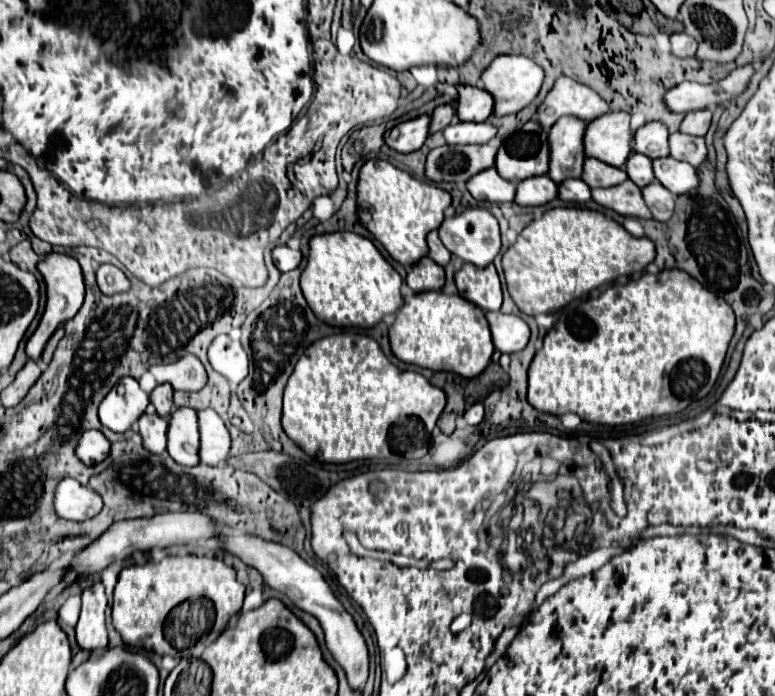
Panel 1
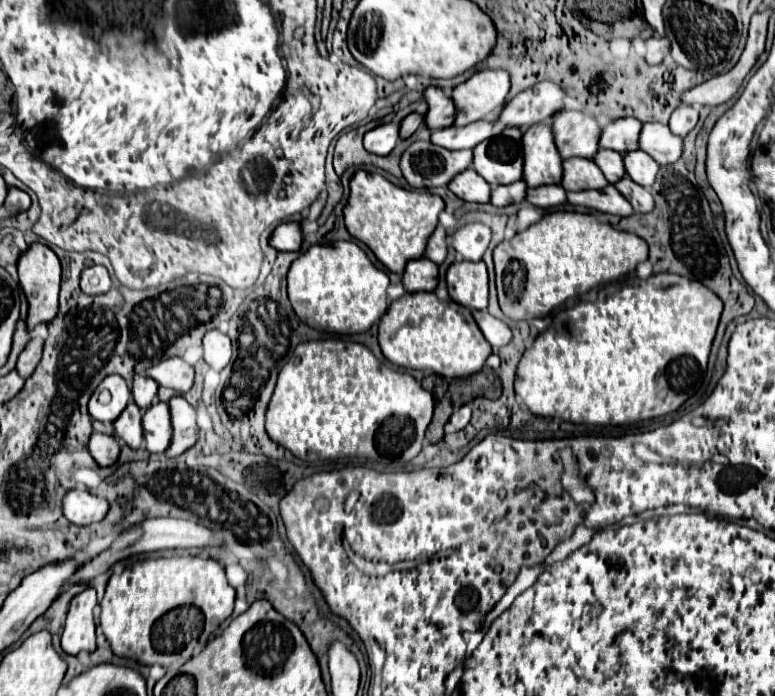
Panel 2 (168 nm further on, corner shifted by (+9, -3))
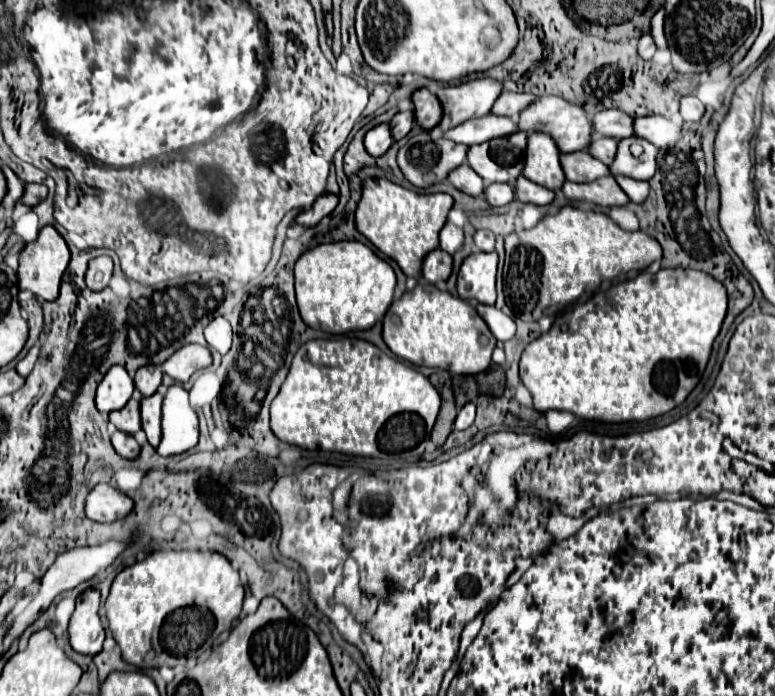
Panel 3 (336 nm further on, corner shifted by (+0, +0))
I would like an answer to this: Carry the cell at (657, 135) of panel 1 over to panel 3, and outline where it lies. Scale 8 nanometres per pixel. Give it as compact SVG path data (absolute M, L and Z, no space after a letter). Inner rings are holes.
M618 109L600 111L594 117L594 139L612 137L616 141L622 141L632 135L634 135L634 119L626 113L620 113Z

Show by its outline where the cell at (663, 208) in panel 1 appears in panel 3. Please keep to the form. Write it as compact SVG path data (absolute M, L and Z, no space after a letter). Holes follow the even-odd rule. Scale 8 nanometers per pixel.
M614 175L614 179L622 187L622 191L626 191L626 195L630 197L632 203L646 201L646 197L650 193L648 181L638 181L638 179L632 179L632 177L622 177L622 175Z

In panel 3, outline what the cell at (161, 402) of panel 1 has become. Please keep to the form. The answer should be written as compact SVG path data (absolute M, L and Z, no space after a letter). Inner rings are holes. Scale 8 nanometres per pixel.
M144 365L144 367L140 367L136 371L134 383L136 383L136 389L144 397L150 397L150 395L154 395L158 391L158 387L162 383L162 371L156 365Z

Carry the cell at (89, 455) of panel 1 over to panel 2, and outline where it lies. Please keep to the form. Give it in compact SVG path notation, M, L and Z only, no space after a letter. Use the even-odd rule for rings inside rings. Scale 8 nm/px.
M93 432L89 440L89 452L99 466L111 466L119 458L119 444L115 436Z

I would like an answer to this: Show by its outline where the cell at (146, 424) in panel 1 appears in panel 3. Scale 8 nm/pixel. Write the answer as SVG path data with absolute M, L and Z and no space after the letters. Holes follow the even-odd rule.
M130 399L124 409L118 409L118 411L112 411L110 413L110 421L116 425L118 431L124 431L124 433L138 433L142 427L140 423L140 401L138 399Z

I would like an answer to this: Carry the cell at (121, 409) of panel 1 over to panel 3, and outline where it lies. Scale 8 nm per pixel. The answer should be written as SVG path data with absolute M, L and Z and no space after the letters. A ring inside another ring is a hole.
M114 365L96 391L96 407L98 411L118 411L122 409L134 393L134 381L126 373L124 367Z

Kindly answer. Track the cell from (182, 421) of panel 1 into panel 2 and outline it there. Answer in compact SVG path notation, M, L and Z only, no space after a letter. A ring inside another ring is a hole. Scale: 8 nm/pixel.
M165 402L151 404L143 414L143 438L149 452L163 452L169 446L169 406Z

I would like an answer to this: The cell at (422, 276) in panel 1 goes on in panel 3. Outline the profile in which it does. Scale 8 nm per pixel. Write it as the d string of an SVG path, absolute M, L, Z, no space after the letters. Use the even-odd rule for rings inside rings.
M434 249L432 253L428 253L424 257L422 263L422 279L426 279L428 283L438 283L438 281L446 281L452 273L452 257L442 251L442 249Z

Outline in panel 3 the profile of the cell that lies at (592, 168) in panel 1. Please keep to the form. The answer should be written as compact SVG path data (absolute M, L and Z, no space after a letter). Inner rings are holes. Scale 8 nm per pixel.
M578 151L578 153L562 153L562 169L566 173L568 181L574 183L590 183L598 177L610 175L610 169L590 155L590 151Z

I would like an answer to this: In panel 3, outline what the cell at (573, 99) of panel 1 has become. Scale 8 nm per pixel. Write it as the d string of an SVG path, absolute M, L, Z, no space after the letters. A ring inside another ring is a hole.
M502 93L498 97L498 101L492 107L494 115L504 115L504 117L512 117L512 115L520 115L522 109L526 109L530 103L534 103L538 97L530 95L530 93Z

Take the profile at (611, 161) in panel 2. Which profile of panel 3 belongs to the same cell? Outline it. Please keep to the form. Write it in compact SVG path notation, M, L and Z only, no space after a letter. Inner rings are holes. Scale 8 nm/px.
M602 137L602 139L594 139L592 145L590 145L590 153L602 161L604 165L612 165L614 161L614 153L616 153L616 147L618 147L618 141L610 139L610 137Z

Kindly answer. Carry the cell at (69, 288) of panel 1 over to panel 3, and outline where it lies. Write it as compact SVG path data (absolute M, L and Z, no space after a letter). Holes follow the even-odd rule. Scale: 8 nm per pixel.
M42 227L38 233L38 239L34 243L28 243L24 251L20 253L20 267L18 267L18 279L20 287L30 291L36 299L40 301L56 301L58 299L58 289L60 289L60 279L68 267L70 261L70 251L66 241L58 235L54 227Z

